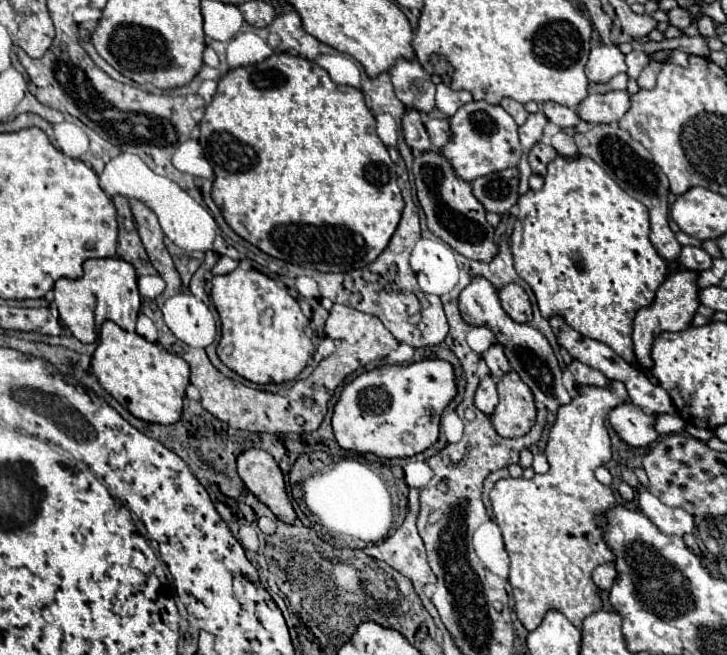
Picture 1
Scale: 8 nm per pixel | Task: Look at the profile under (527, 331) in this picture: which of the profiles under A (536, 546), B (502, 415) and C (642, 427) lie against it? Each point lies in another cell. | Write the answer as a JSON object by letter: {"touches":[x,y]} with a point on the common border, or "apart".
{"A":{"touches":[562,406]},"B":{"touches":[526,385]},"C":"apart"}

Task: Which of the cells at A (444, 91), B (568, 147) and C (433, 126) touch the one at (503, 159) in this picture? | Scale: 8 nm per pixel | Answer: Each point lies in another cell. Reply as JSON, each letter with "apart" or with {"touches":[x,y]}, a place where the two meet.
{"A":{"touches":[460,107]},"B":"apart","C":{"touches":[450,135]}}

